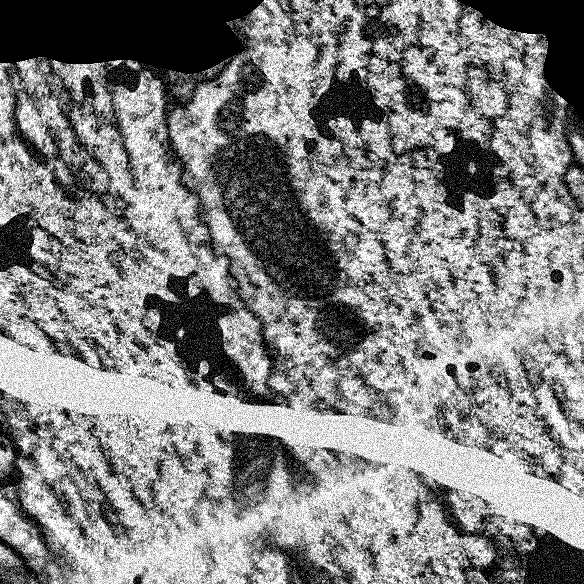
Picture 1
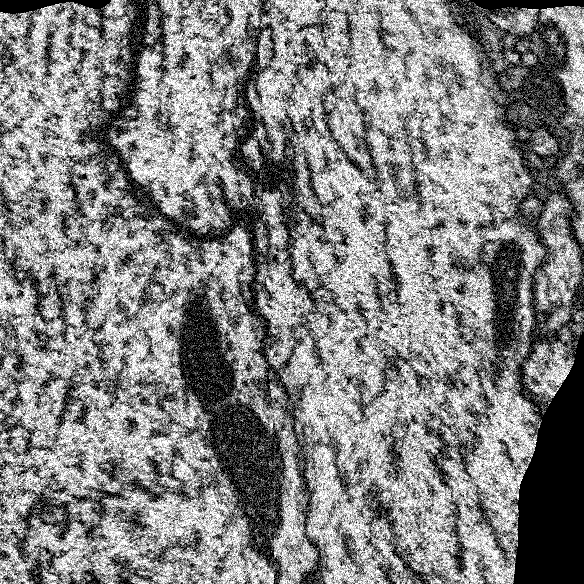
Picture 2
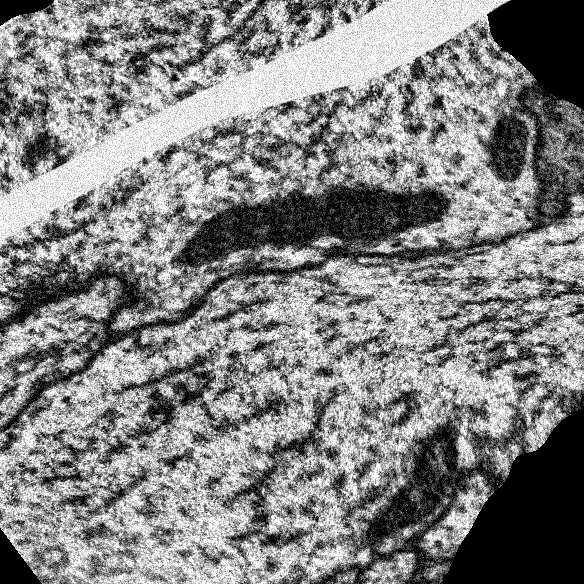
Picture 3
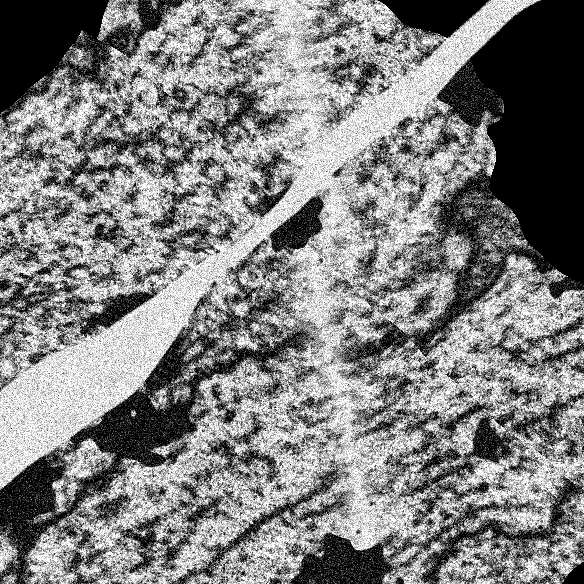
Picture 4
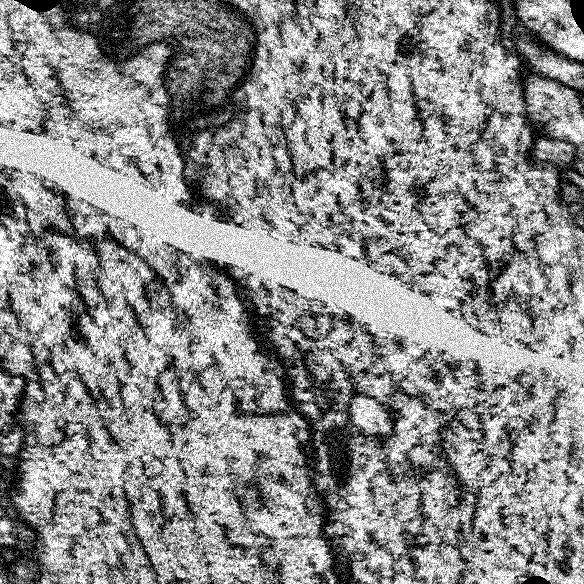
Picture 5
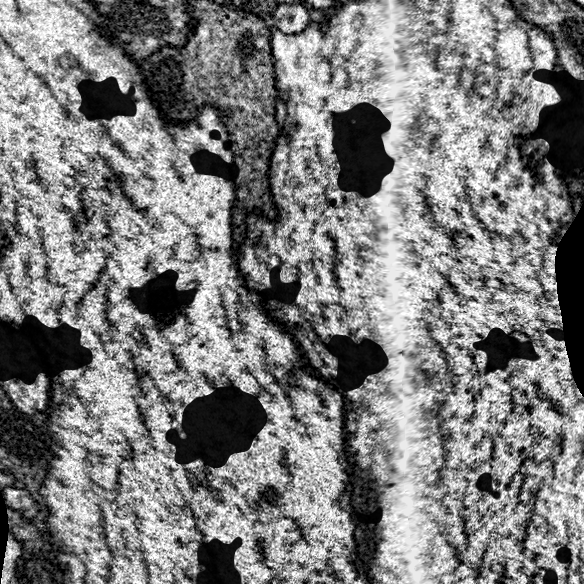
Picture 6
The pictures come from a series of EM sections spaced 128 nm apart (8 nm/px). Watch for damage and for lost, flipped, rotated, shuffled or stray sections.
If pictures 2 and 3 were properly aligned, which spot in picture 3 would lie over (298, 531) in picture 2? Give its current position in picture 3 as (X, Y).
(508, 217)

